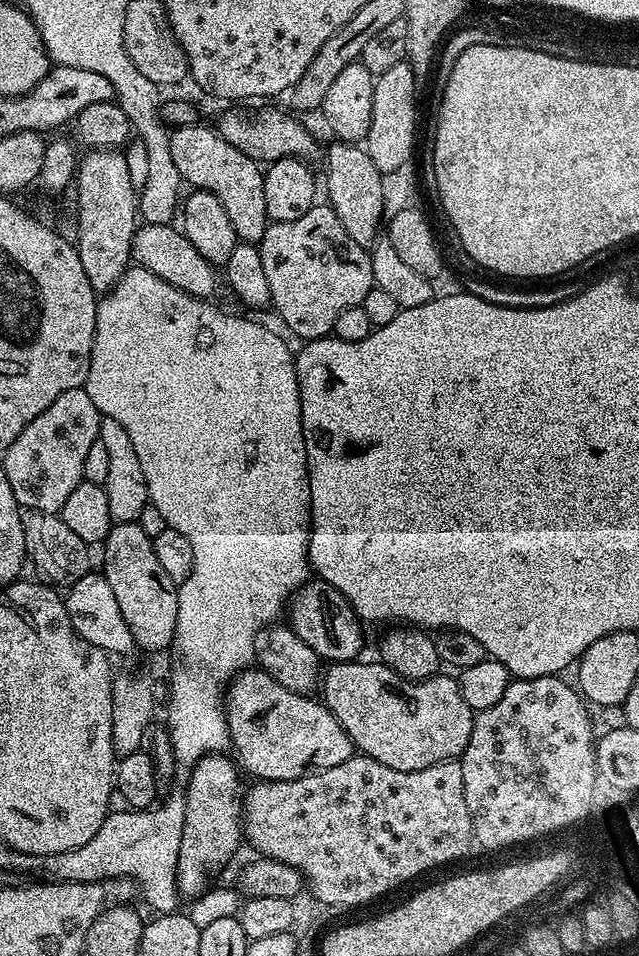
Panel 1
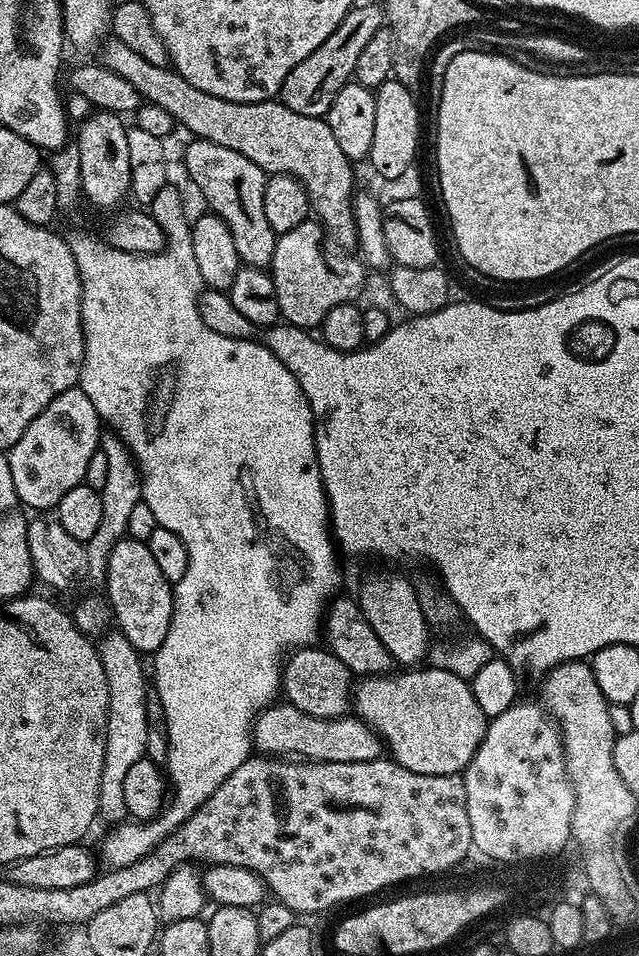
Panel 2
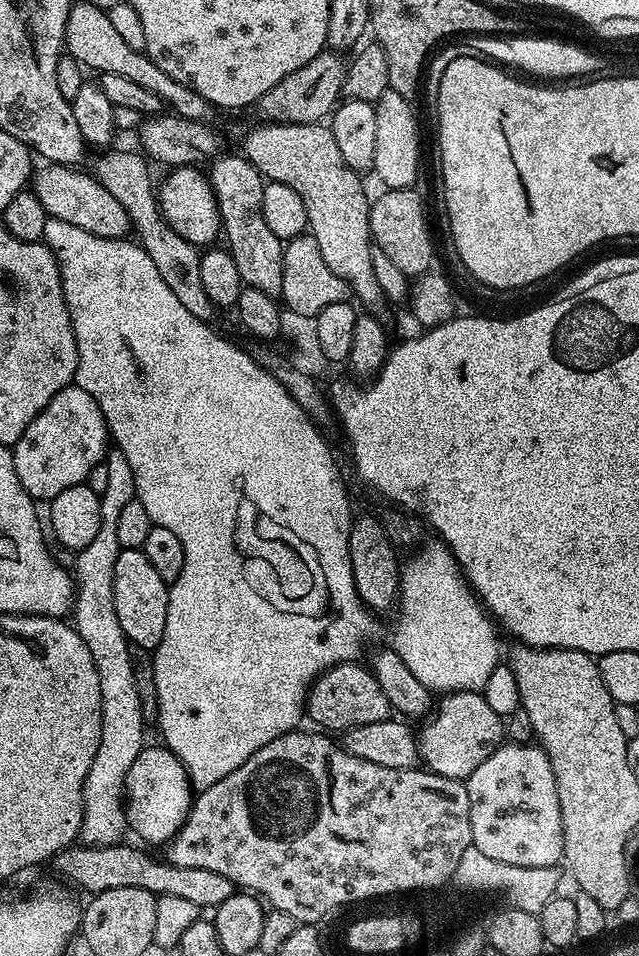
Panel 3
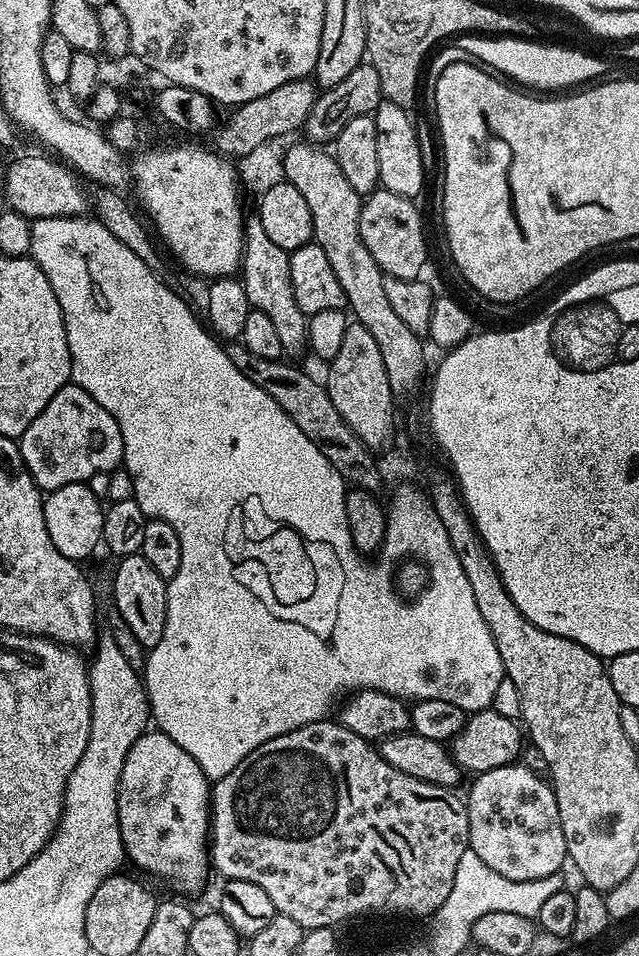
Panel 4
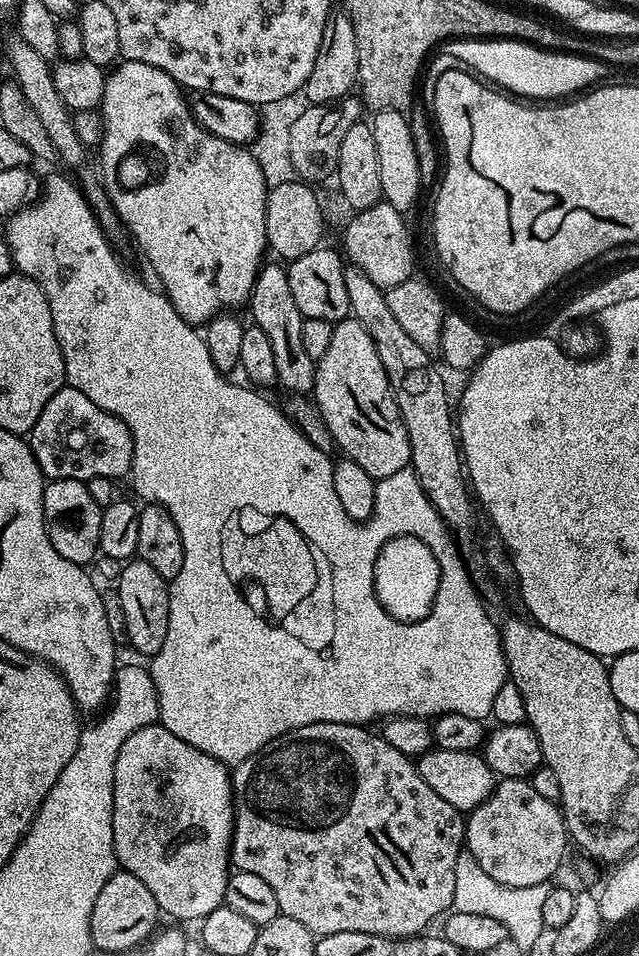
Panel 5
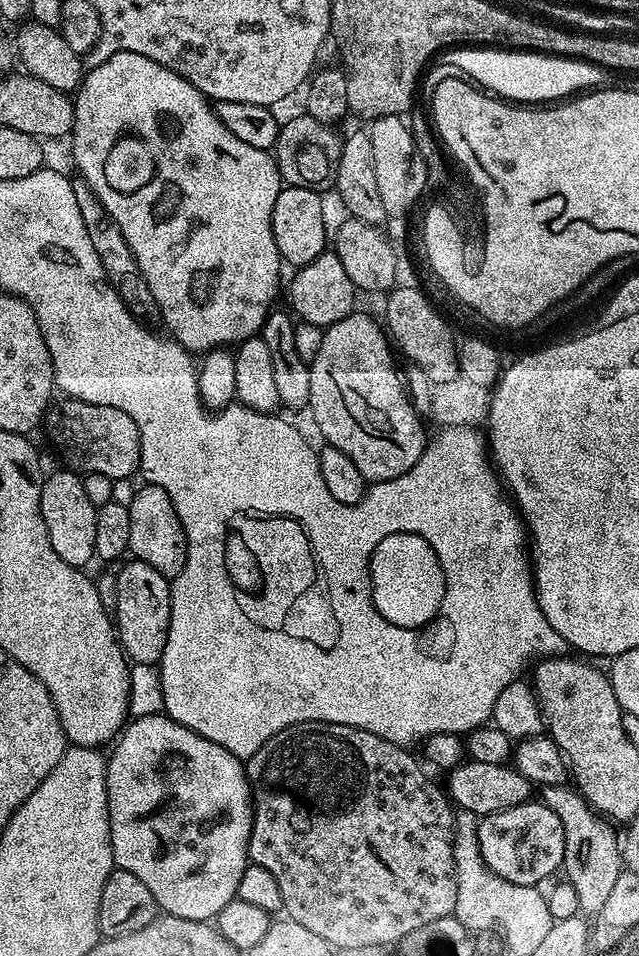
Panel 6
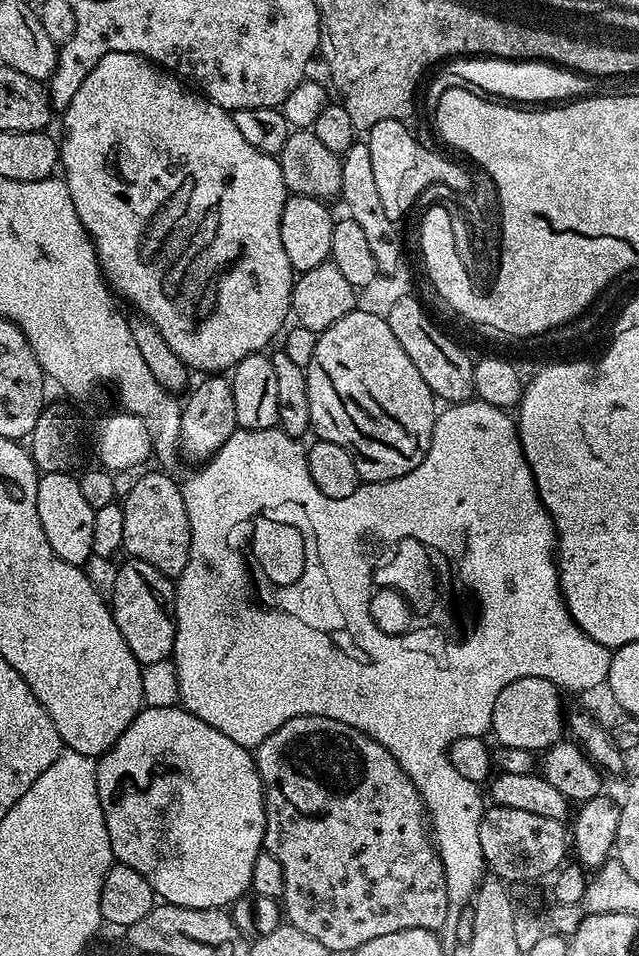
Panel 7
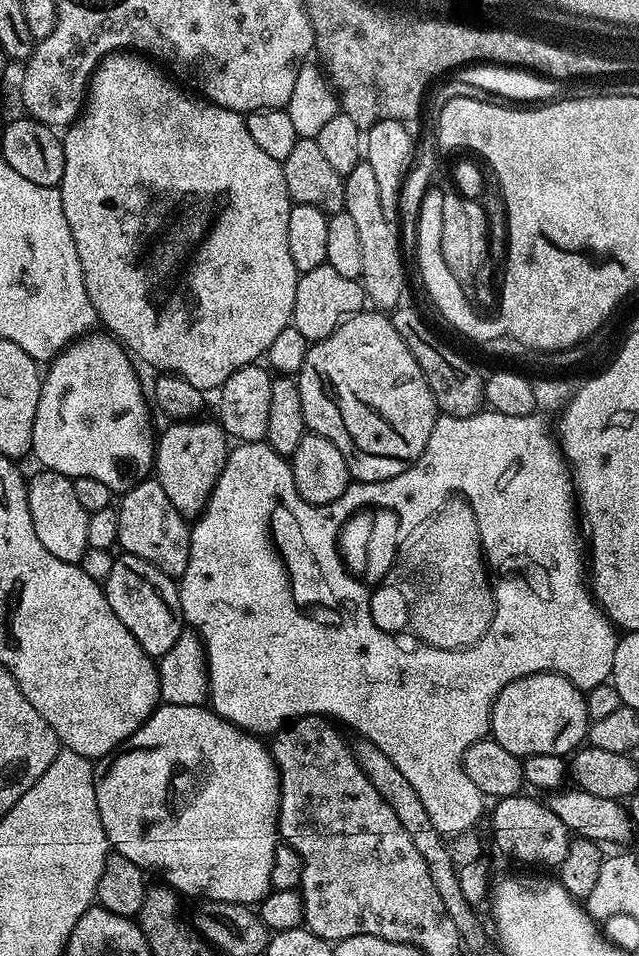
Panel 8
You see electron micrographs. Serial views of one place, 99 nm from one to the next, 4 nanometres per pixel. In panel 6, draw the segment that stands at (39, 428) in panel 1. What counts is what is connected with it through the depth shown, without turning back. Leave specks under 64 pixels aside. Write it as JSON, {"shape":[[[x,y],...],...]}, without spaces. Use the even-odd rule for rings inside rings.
{"shape":[[[71,398],[53,403],[46,413],[48,440],[60,451],[69,469],[80,474],[106,474],[113,482],[121,482],[140,466],[140,435],[130,414],[122,414],[114,406],[94,406]]]}

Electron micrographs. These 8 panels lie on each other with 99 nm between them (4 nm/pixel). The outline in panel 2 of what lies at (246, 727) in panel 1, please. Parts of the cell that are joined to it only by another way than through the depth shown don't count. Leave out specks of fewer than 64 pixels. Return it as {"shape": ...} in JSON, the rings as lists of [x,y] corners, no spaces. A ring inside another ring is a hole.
{"shape":[[[273,702],[257,714],[252,723],[252,743],[255,751],[265,756],[299,758],[304,762],[370,762],[381,759],[386,752],[380,735],[355,715],[333,720],[314,718],[287,702]]]}

